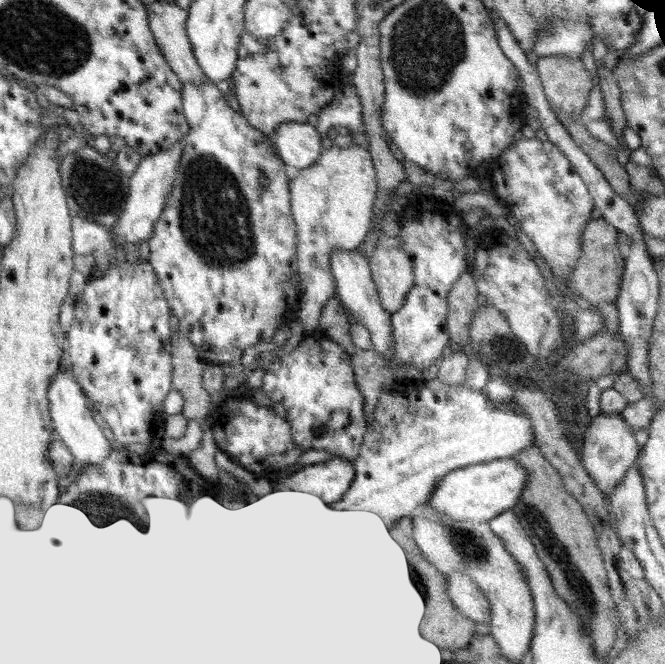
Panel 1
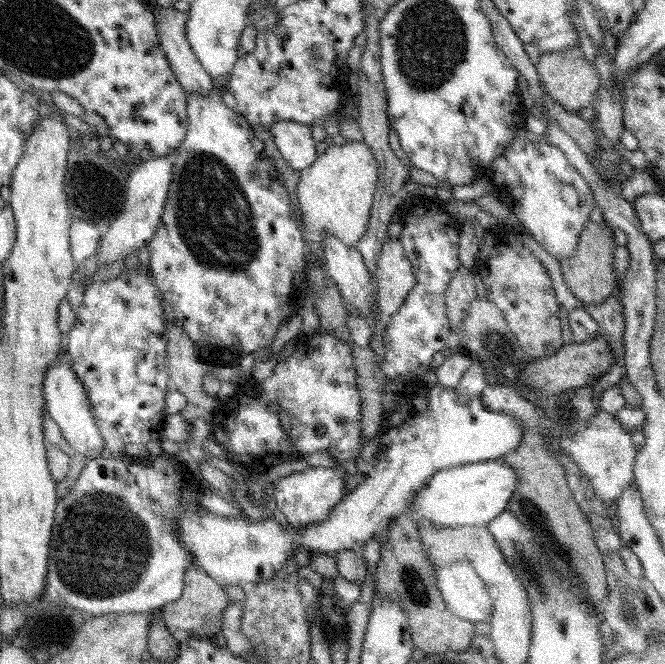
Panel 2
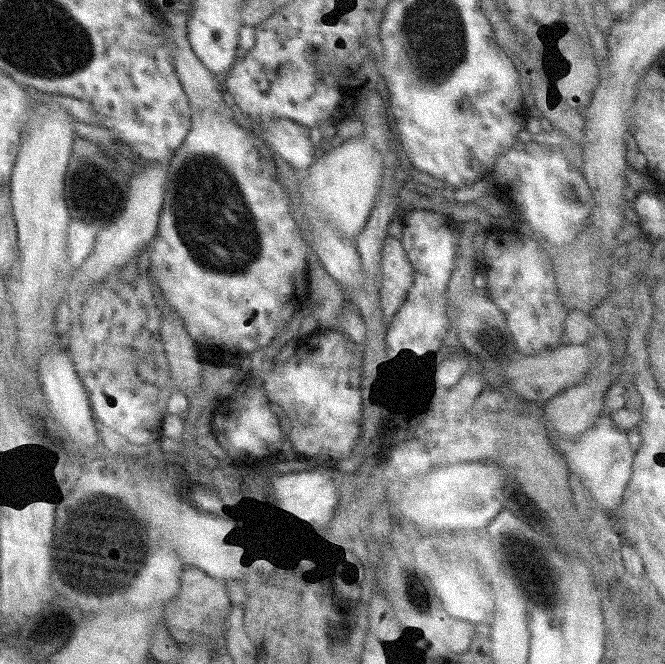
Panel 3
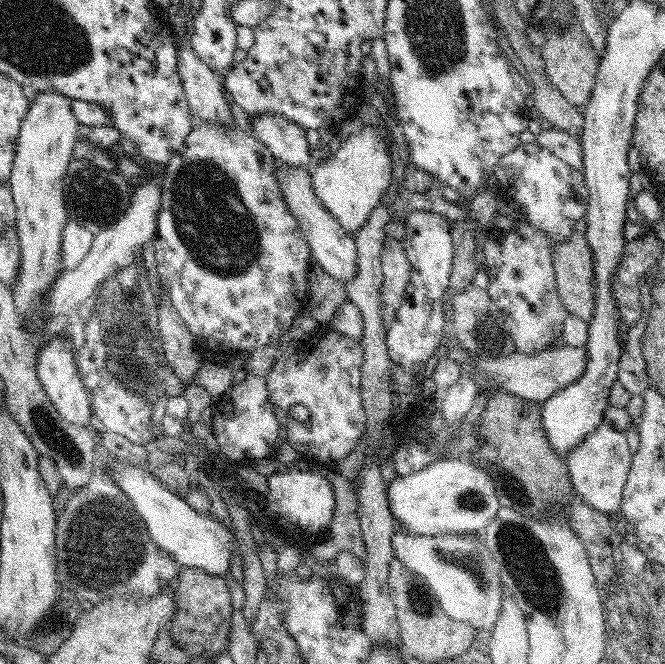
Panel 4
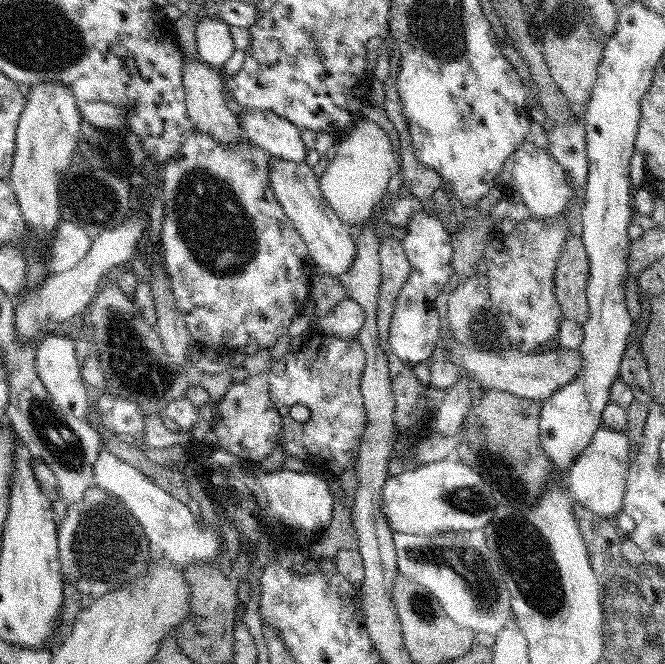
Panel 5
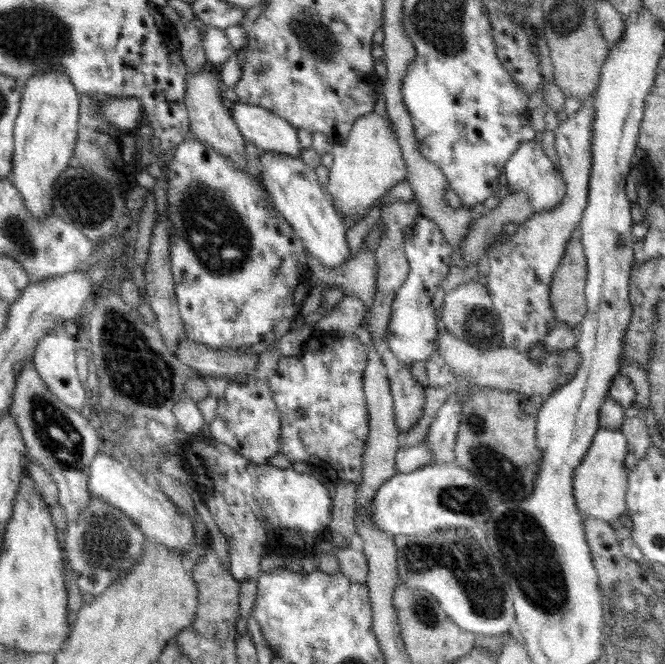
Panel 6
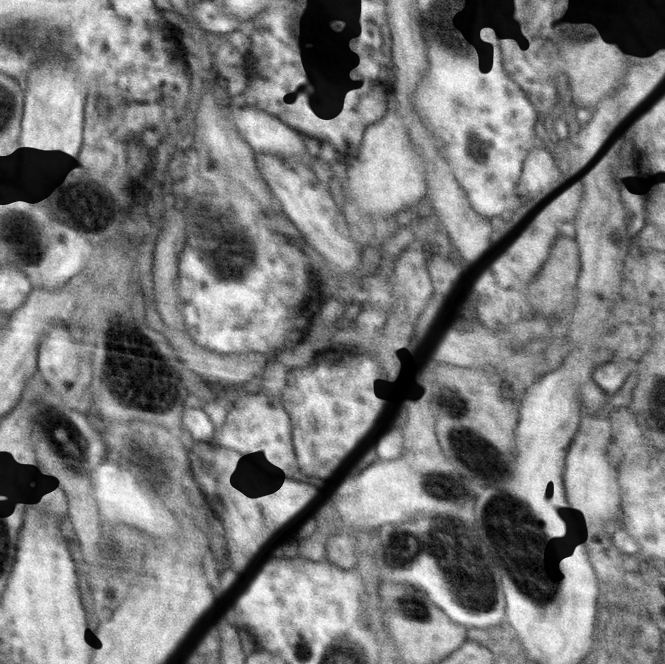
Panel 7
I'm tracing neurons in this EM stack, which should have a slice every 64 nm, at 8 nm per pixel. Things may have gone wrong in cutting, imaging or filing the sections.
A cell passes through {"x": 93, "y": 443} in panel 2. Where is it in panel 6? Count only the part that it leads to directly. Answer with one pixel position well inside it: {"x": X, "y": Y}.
{"x": 55, "y": 358}

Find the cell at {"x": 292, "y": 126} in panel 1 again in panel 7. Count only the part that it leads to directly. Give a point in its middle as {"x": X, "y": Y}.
{"x": 266, "y": 135}

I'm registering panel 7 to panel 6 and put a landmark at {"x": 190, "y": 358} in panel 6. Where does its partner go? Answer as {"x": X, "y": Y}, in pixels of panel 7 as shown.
{"x": 197, "y": 364}

